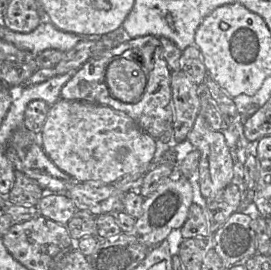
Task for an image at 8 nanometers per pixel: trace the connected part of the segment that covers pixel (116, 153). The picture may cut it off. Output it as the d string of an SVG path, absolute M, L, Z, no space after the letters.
M59 99L49 107L41 133L44 152L60 170L80 182L95 181L105 184L113 184L131 173L146 171L154 159L156 141L121 111L91 102L64 99Z

